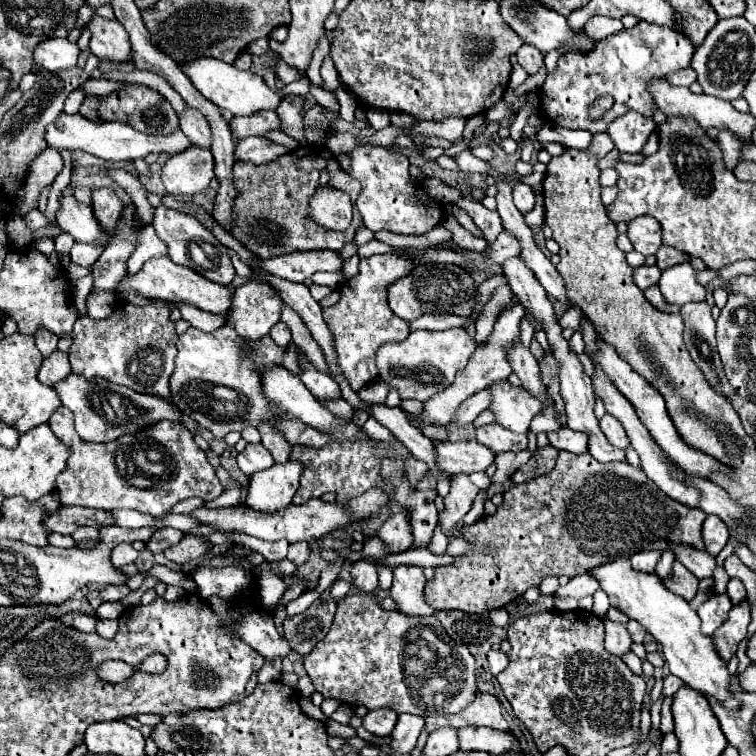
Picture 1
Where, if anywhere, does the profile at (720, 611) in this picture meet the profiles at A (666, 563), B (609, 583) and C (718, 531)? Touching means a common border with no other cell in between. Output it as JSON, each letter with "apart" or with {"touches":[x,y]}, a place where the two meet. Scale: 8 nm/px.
{"A":"apart","B":{"touches":[700,625]},"C":"apart"}

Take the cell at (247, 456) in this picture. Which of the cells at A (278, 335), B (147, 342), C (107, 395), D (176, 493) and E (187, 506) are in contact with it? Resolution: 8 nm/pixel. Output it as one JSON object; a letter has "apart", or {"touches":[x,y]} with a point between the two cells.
{"A":"apart","B":"apart","C":"apart","D":"apart","E":"apart"}

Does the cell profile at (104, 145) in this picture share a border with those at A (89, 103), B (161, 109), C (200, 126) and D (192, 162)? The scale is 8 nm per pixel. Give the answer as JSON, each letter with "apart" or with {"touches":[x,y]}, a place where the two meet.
{"A":{"touches":[86,117]},"B":{"touches":[138,130]},"C":{"touches":[185,134]},"D":{"touches":[181,151]}}

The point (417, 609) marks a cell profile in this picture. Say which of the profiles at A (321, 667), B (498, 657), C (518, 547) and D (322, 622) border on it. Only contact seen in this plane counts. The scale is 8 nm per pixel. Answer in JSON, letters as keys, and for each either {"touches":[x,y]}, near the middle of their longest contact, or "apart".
{"A":{"touches":[412,615]},"B":"apart","C":{"touches":[426,600]},"D":"apart"}

